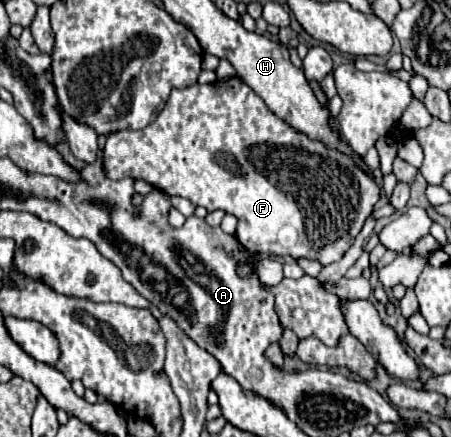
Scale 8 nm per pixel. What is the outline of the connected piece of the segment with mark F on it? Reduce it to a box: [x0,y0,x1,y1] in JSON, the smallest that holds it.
[106,76,380,266]

